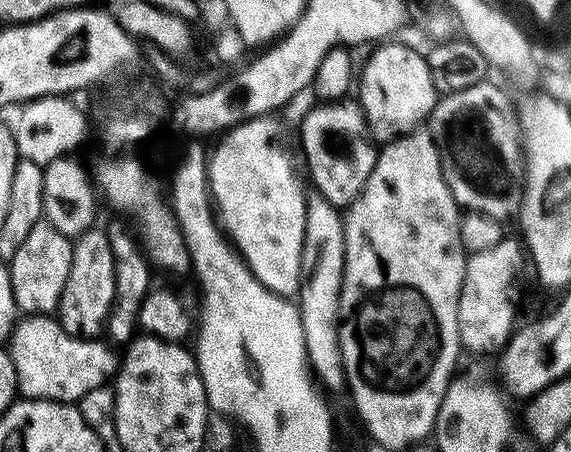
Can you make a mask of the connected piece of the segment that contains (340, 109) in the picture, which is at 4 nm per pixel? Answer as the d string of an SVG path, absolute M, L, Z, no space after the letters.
M336 100L331 104L316 104L312 111L302 118L302 146L308 156L315 189L333 208L347 208L360 197L370 180L370 172L376 167L378 146L370 137L368 119L359 101Z

